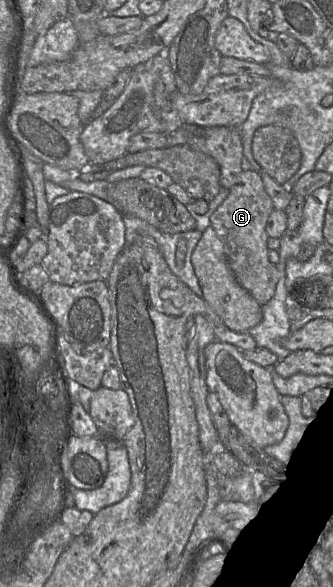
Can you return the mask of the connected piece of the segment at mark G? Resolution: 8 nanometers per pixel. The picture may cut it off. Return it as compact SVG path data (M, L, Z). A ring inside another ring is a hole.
M253 169L242 171L229 189L228 195L210 217L210 222L221 240L227 263L236 281L261 306L274 296L279 273L268 257L269 236L265 230L267 220L274 210L273 202L264 188L262 178Z

